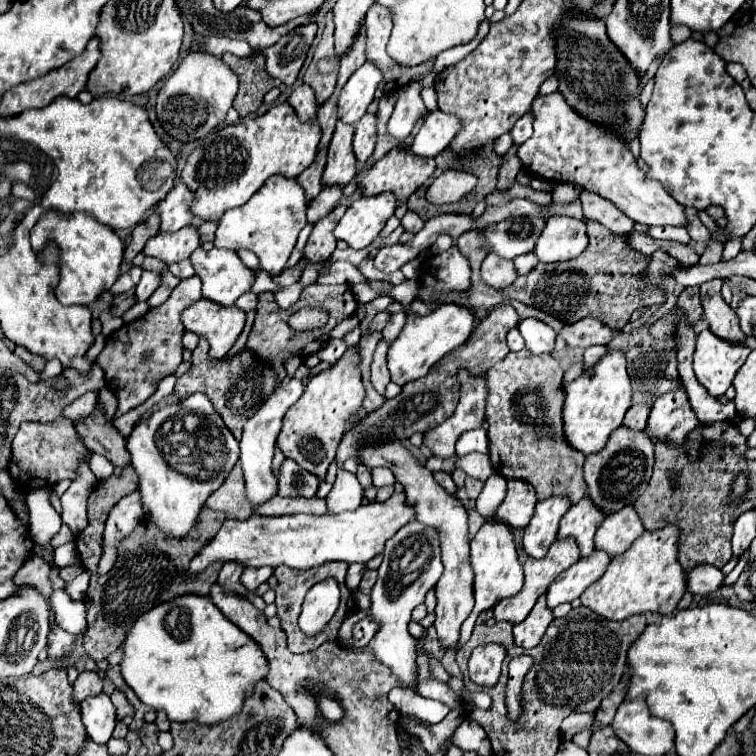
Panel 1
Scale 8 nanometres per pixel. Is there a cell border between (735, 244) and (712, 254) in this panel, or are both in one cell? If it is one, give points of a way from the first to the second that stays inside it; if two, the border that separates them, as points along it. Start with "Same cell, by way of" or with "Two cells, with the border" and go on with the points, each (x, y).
Two cells, with the border (721, 262), (724, 244)

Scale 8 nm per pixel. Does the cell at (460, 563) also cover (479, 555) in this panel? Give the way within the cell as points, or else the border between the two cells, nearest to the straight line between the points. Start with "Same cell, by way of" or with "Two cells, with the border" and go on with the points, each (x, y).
Two cells, with the border (458, 643), (462, 624), (468, 619), (475, 605), (473, 596), (474, 572), (470, 563), (470, 541)

